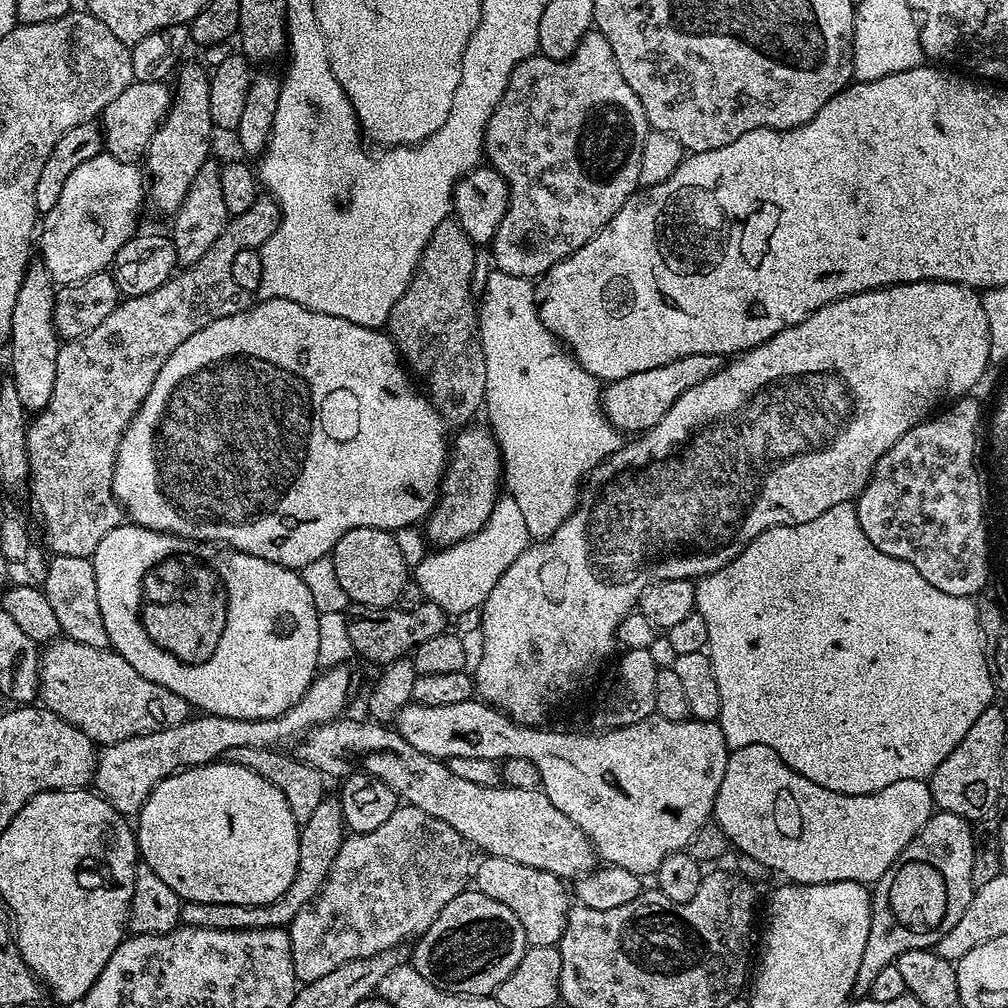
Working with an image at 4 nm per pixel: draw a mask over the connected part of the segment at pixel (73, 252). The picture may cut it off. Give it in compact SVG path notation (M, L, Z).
M101 154L82 162L66 178L54 210L43 213L38 228L38 256L57 286L82 282L90 274L109 271L111 262L132 236L137 235L140 211L146 208L146 176L139 163L118 162Z

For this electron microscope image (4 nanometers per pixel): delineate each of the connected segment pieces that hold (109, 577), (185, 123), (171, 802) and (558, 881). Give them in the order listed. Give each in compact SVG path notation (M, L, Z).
M121 522L102 542L90 557L94 566L94 578L98 582L98 606L102 606L102 622L106 622L109 645L119 656L126 658L142 678L166 686L174 694L186 698L193 709L209 716L242 718L243 720L265 720L286 714L306 694L312 681L318 675L318 618L320 612L312 605L313 589L304 581L303 575L295 568L283 568L281 564L266 562L266 558L254 558L254 554L226 548L223 544L203 540L187 540L172 536L169 532L155 532L141 528L139 524Z
M181 63L175 77L176 88L172 92L172 105L160 129L148 144L146 176L150 181L150 204L160 212L175 214L182 206L190 190L190 182L202 170L202 166L213 155L212 134L214 127L210 118L210 80L209 69L203 63Z
M213 762L197 768L184 768L180 772L175 772L173 776L160 780L140 807L134 820L134 831L139 859L146 866L150 866L150 870L154 870L154 874L158 874L158 878L162 878L162 882L166 882L166 886L170 886L170 890L174 890L174 894L178 894L181 901L234 902L242 906L269 904L282 898L282 894L290 890L290 882L294 882L296 871L300 869L300 825L297 824L282 790L266 782L266 778L254 774L254 770L246 770L246 766L241 764Z
M485 855L484 861L474 868L475 891L494 898L518 918L529 945L534 948L555 948L566 930L566 918L570 907L570 892L564 889L565 881L546 870L534 866L522 866L510 858Z

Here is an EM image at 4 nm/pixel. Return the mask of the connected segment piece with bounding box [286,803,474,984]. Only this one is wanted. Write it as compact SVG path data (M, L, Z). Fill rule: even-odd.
M406 803L397 806L394 814L390 814L378 830L349 835L338 850L338 858L334 858L334 866L319 896L303 908L286 929L297 981L314 982L343 963L399 949L403 940L419 937L434 918L438 918L440 911L469 887L470 873L474 868L471 851L468 841L454 830L454 826Z

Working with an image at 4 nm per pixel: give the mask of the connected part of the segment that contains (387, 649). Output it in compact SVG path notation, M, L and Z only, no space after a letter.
M423 602L409 612L403 612L400 606L390 608L371 608L370 606L355 605L348 616L348 629L353 653L357 657L365 656L373 660L376 666L383 666L407 657L426 638L434 638L434 634L442 634L449 627L449 613L431 602Z

